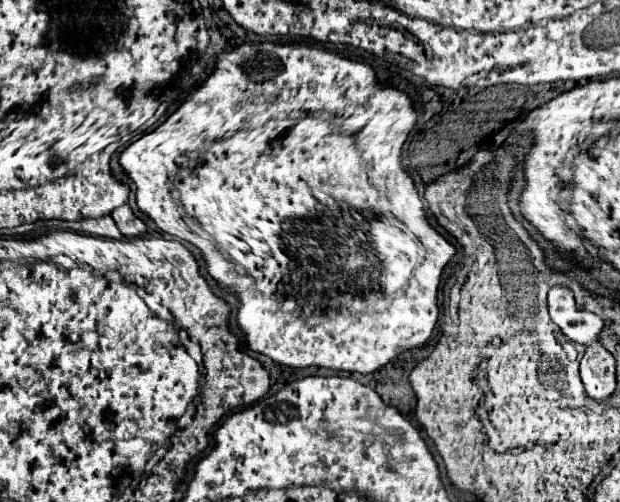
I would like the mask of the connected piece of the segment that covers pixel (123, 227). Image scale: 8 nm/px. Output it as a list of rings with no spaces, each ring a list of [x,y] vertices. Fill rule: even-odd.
[[[123,205],[123,207],[115,209],[111,213],[111,219],[115,221],[115,225],[121,231],[121,235],[127,237],[127,239],[135,239],[135,237],[141,237],[145,233],[145,223],[139,217],[133,215],[129,205]]]

